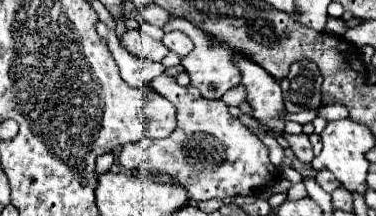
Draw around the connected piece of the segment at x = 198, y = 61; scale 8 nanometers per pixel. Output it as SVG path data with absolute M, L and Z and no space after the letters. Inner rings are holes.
M169 18L165 30L181 30L181 32L185 32L185 34L193 40L195 48L193 48L191 54L187 54L187 56L181 60L181 64L185 66L185 70L187 70L189 76L191 76L191 86L195 86L207 100L221 98L227 90L231 90L231 88L235 88L235 86L241 84L241 74L239 74L239 70L235 68L235 64L231 62L231 52L229 52L227 48L223 48L223 46L211 44L211 42L203 36L203 32L201 32L199 28L195 28L189 20Z

